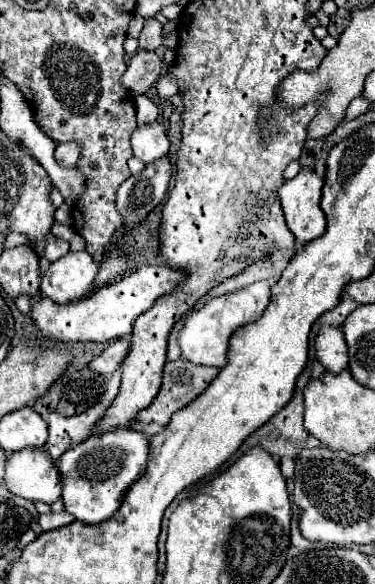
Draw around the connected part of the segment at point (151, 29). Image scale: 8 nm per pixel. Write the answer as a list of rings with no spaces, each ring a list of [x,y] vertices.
[[[146,18],[138,44],[142,50],[156,50],[162,46],[162,28],[156,18]]]

